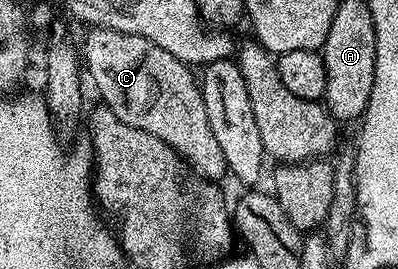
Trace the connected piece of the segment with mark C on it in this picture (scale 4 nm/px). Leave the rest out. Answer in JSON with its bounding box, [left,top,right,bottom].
[81,27,228,182]

